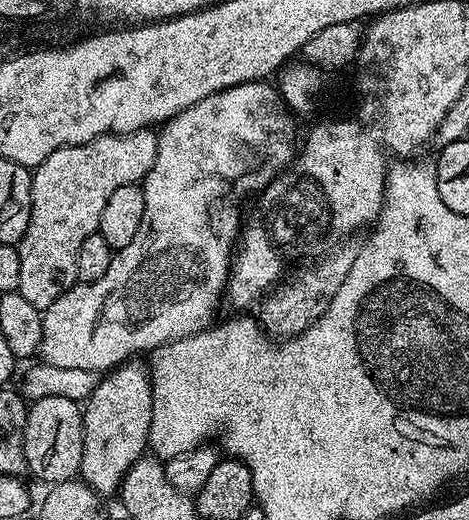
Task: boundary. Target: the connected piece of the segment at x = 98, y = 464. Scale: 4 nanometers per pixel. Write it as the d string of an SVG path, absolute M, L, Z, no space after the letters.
M126 361L99 378L94 391L84 403L84 453L82 454L82 482L89 483L99 495L109 497L117 492L126 470L143 458L150 442L152 425L152 385L150 372L144 366Z

